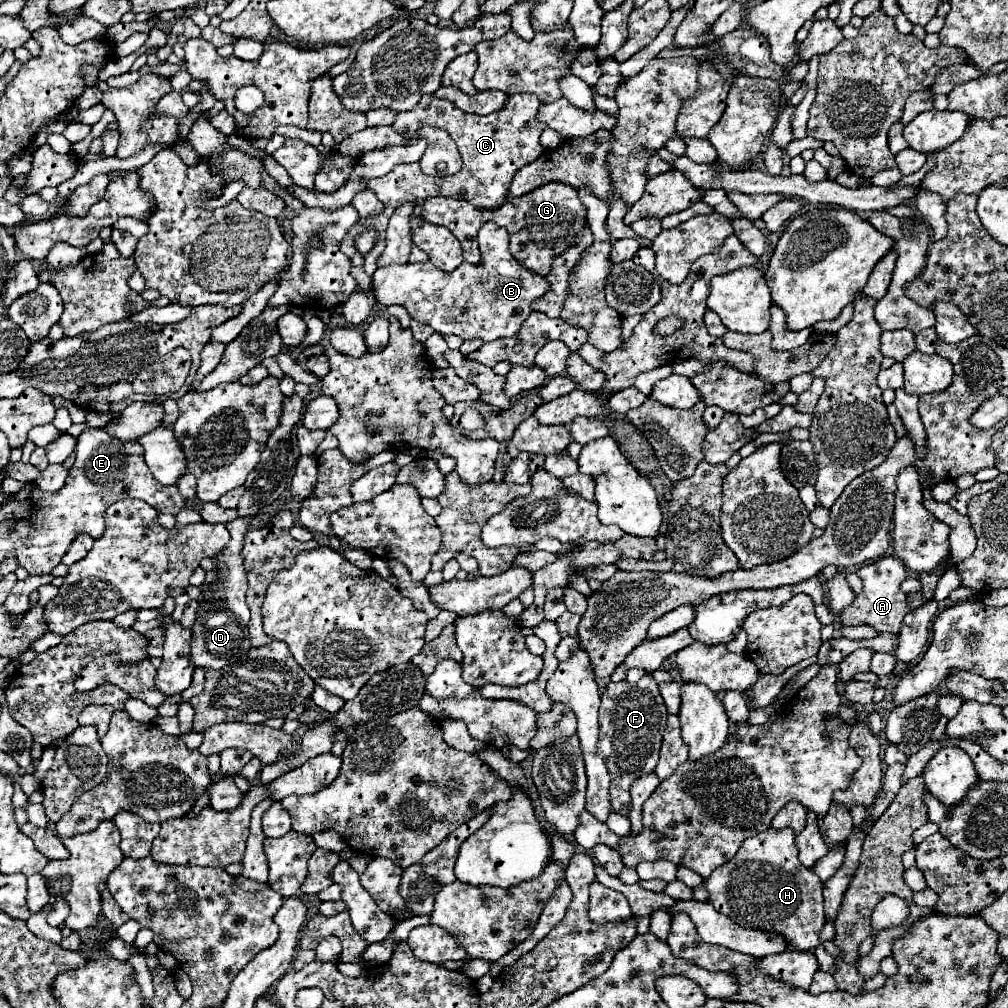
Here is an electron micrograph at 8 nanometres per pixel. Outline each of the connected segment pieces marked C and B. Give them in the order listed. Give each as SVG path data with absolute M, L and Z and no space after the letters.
M514 94L506 100L506 106L496 110L494 114L476 116L476 114L464 114L448 100L440 100L436 96L424 96L412 110L398 112L392 124L395 131L402 136L414 136L424 125L446 130L456 144L462 144L464 166L456 176L430 178L420 170L418 164L400 164L394 170L390 170L388 176L374 178L372 182L368 182L368 188L374 190L378 198L386 204L386 210L382 212L380 218L368 218L366 222L366 224L372 224L372 228L378 234L378 240L374 248L364 256L364 270L376 270L376 260L384 250L384 230L386 230L388 218L404 202L420 202L424 198L436 196L448 198L462 196L462 200L468 200L476 208L484 208L484 210L500 208L506 202L508 188L514 174L542 154L542 146L538 138L544 126L542 122L536 120L538 106L540 106L540 100L534 94Z
M490 222L484 224L478 244L482 254L480 264L472 266L462 262L452 272L442 272L432 262L378 268L372 276L376 298L380 298L382 306L406 306L414 320L430 324L440 334L456 334L462 340L478 338L482 342L514 336L530 316L532 302L540 300L550 290L550 282L546 276L526 270L512 256L508 232L504 228Z

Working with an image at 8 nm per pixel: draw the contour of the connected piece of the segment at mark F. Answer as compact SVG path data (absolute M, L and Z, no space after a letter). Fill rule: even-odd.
M646 672L636 684L628 684L628 682L610 682L602 694L602 706L600 706L600 740L598 740L598 754L604 758L608 772L612 776L610 782L610 802L612 802L612 810L618 814L628 814L628 810L632 808L632 800L630 800L630 788L632 784L642 778L644 774L654 772L656 764L658 764L658 752L660 752L660 744L662 744L662 734L666 728L666 706L664 700L660 696L658 684L654 682L652 674Z

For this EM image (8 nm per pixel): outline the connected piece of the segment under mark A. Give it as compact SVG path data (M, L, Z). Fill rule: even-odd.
M894 556L878 558L872 564L864 564L856 570L856 576L860 576L864 588L860 594L856 594L856 602L852 610L844 610L840 616L840 622L844 626L856 626L856 624L870 624L878 632L900 632L902 618L912 612L914 608L908 602L908 596L900 590L900 584L906 580L908 572L904 570L904 564Z

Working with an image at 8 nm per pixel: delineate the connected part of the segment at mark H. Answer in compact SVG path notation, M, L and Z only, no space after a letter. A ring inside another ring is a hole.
M768 828L744 840L736 856L718 866L712 876L704 880L708 902L718 912L730 916L736 924L744 928L782 934L788 946L802 952L810 952L822 944L830 955L838 957L840 950L833 942L820 940L820 932L826 924L822 910L824 886L810 868L800 864L794 836L796 834L788 828Z

